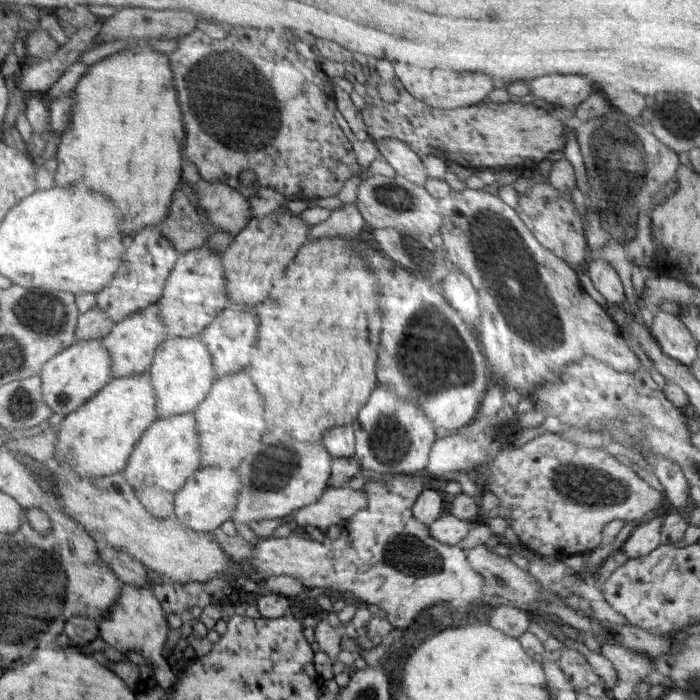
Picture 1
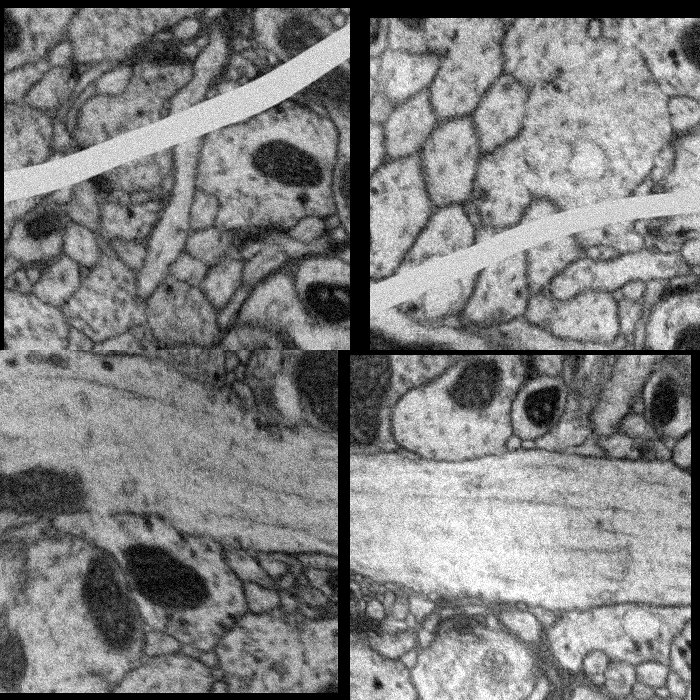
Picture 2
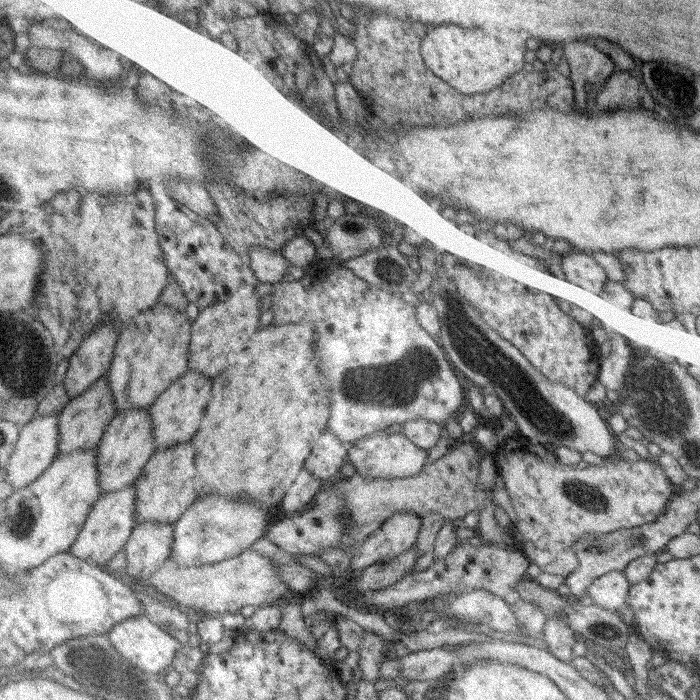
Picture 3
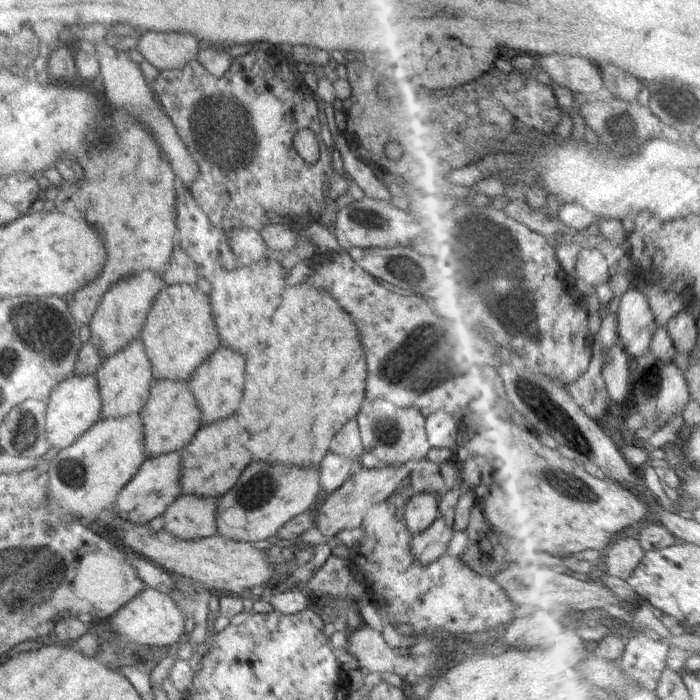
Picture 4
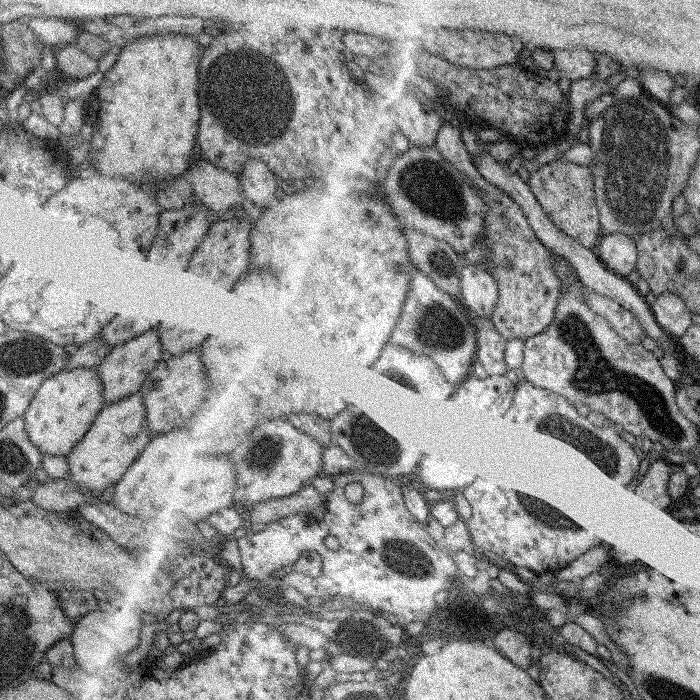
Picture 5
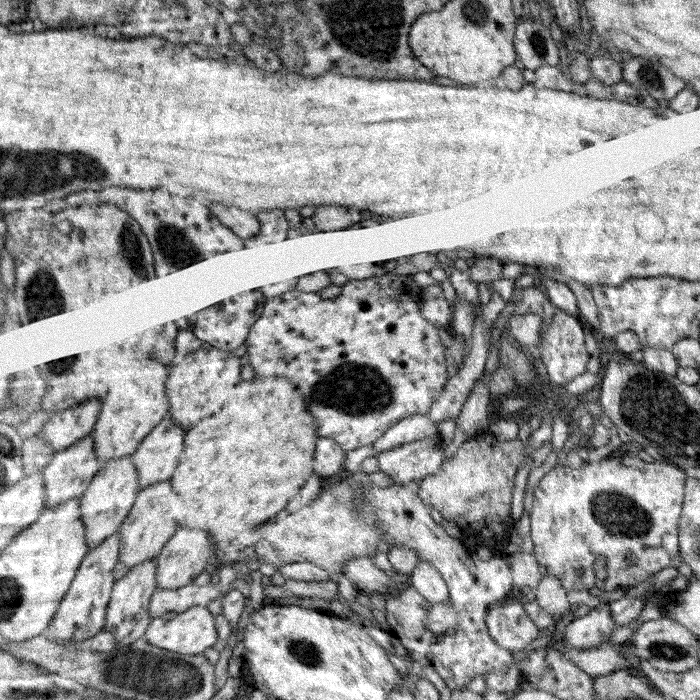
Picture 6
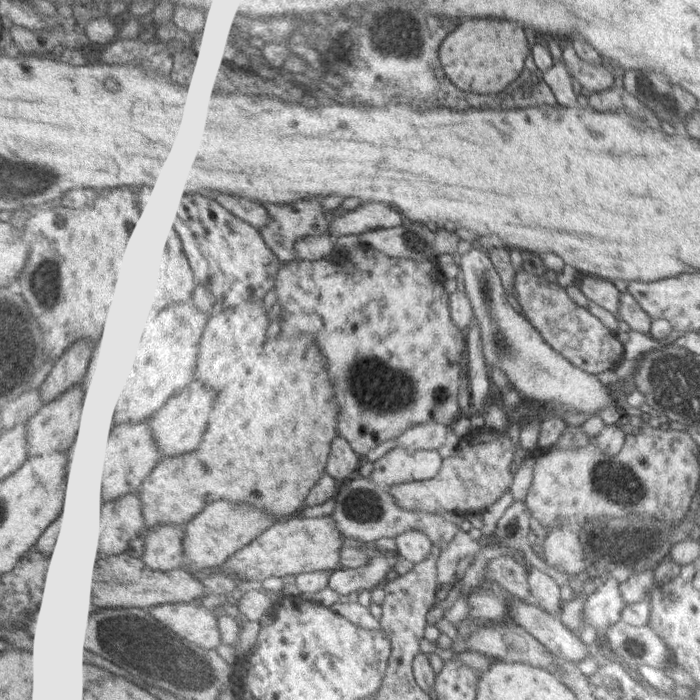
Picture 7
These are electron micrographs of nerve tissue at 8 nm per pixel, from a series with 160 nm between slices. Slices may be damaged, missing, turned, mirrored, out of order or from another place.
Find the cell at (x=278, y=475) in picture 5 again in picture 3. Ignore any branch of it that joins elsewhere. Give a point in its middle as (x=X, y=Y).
(x=215, y=528)

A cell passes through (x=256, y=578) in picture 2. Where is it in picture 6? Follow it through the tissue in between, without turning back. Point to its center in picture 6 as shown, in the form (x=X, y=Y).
(x=245, y=223)

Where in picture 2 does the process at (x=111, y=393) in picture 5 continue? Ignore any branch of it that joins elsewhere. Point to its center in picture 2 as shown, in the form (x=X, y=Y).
(x=410, y=125)

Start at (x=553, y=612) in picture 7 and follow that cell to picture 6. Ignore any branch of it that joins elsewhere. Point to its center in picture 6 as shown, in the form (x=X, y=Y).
(x=553, y=595)

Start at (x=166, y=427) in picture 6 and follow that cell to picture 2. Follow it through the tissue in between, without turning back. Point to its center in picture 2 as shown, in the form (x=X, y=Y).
(x=498, y=121)

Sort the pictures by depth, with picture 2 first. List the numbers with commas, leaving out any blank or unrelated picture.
2, 6, 7, 3, 4, 1, 5

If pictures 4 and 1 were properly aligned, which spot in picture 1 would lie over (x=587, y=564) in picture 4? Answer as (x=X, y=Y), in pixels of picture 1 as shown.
(x=585, y=571)

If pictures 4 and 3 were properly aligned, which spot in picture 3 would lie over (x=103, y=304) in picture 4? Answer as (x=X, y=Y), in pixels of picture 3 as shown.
(x=90, y=318)

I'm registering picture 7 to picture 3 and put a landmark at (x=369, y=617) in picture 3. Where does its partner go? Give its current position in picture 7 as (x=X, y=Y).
(x=397, y=591)

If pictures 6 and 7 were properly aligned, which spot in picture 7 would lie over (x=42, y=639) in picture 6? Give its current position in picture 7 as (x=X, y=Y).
(x=5, y=594)

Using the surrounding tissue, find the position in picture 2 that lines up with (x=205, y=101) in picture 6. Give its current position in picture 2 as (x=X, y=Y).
(x=186, y=430)

